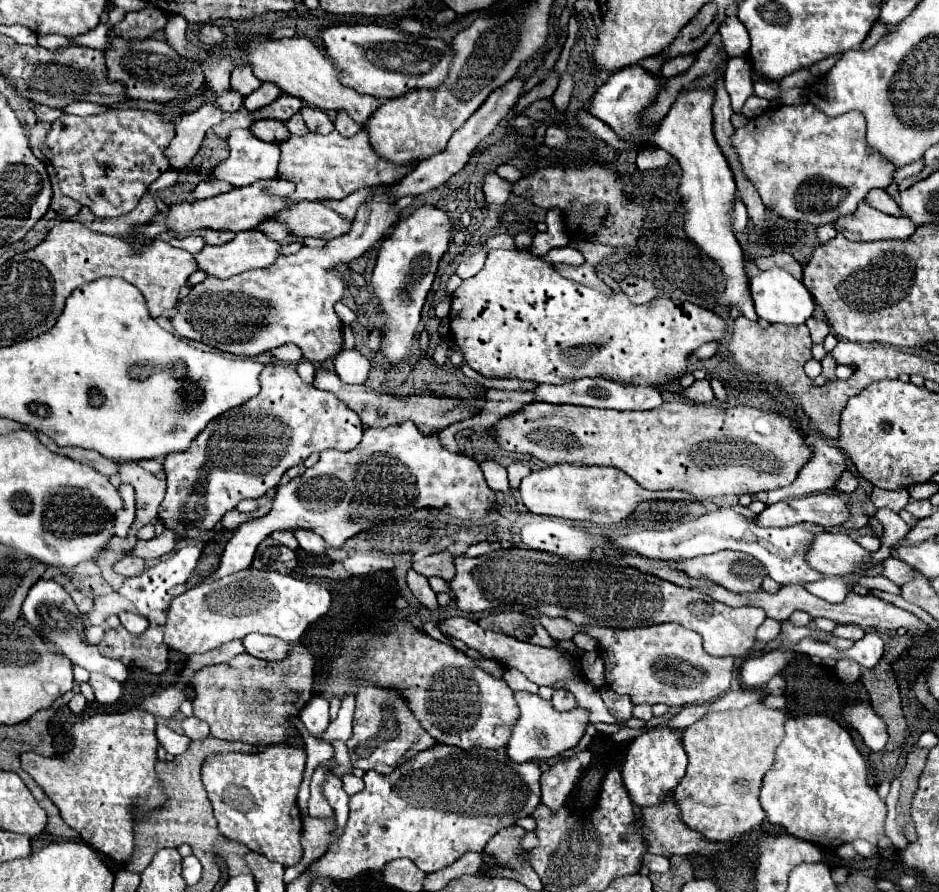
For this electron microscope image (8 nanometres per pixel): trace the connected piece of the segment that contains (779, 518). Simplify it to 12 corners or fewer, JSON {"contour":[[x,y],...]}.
{"contour":[[836,493],[768,505],[764,527],[840,527],[848,505]]}

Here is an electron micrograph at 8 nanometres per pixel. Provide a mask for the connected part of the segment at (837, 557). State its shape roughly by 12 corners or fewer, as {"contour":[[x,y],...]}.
{"contour":[[816,533],[806,561],[830,577],[852,573],[870,553],[846,533]]}

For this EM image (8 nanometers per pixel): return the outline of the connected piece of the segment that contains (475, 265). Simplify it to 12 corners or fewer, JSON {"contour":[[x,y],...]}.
{"contour":[[478,251],[460,263],[456,273],[462,279],[476,275],[486,261],[486,251]]}

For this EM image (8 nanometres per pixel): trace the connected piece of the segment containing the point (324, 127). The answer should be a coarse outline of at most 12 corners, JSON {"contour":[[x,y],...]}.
{"contour":[[316,107],[300,113],[312,133],[330,133],[334,123]]}

